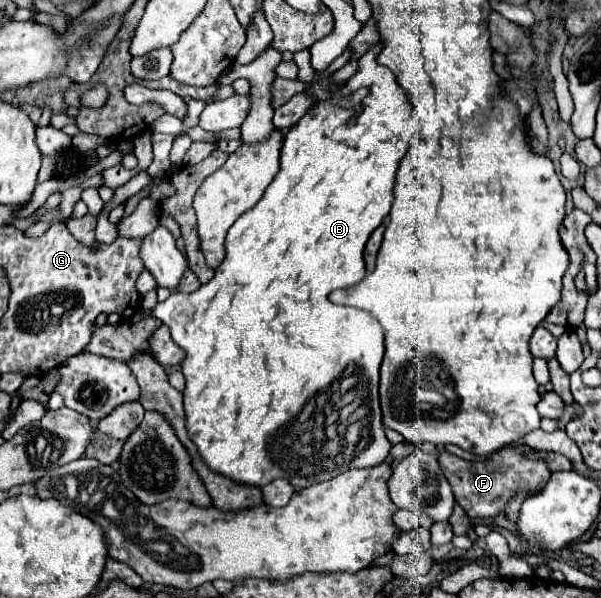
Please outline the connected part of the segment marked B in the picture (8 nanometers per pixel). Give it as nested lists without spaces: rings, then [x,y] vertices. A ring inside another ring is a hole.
[[[374,44],[360,60],[358,60],[358,72],[348,78],[348,82],[342,86],[342,90],[338,90],[338,94],[342,98],[348,98],[350,94],[354,94],[360,88],[368,88],[368,96],[360,102],[362,104],[362,112],[356,116],[354,124],[348,126],[350,118],[352,118],[352,108],[344,108],[344,106],[332,106],[332,102],[318,102],[316,106],[312,106],[300,120],[296,126],[290,128],[290,132],[286,134],[286,144],[282,146],[282,162],[280,162],[280,172],[276,174],[274,182],[266,188],[264,196],[260,198],[260,202],[246,214],[242,214],[234,226],[230,228],[228,236],[226,236],[226,258],[222,262],[220,268],[216,268],[214,278],[210,280],[210,284],[200,286],[196,292],[192,294],[182,294],[182,292],[174,292],[170,294],[168,300],[158,302],[150,314],[154,318],[160,318],[166,326],[170,326],[172,332],[172,340],[182,346],[186,350],[186,358],[182,362],[182,374],[186,378],[186,390],[184,390],[184,410],[186,410],[186,430],[192,438],[192,442],[198,448],[198,454],[202,456],[202,460],[210,466],[210,470],[224,474],[236,482],[242,484],[252,484],[252,486],[264,486],[276,478],[286,478],[286,470],[290,470],[290,484],[294,488],[308,488],[312,484],[330,480],[342,472],[346,472],[348,468],[370,468],[370,466],[378,466],[390,452],[392,444],[388,442],[388,438],[384,436],[384,426],[382,426],[382,416],[380,416],[380,402],[378,402],[378,378],[380,378],[380,364],[382,364],[382,356],[384,356],[384,330],[378,324],[378,320],[368,314],[366,310],[360,308],[352,308],[352,306],[344,306],[342,304],[334,304],[328,300],[328,294],[332,290],[338,288],[350,288],[356,286],[364,276],[366,276],[366,268],[364,268],[364,246],[370,238],[370,234],[382,224],[382,220],[388,216],[392,202],[394,199],[392,188],[394,188],[394,178],[396,178],[396,170],[400,166],[400,160],[408,154],[410,144],[416,140],[420,124],[414,116],[414,104],[410,102],[410,98],[406,96],[406,92],[398,86],[396,78],[392,72],[388,72],[384,66],[380,66],[376,62],[376,56],[382,52],[382,44]],[[354,384],[360,384],[360,402],[358,402],[358,412],[350,416],[350,420],[344,420],[346,430],[338,430],[340,436],[336,436],[338,440],[332,442],[334,432],[330,436],[330,426],[334,426],[334,420],[340,428],[340,398],[350,392],[354,388]],[[338,444],[342,444],[344,448],[340,450]]]

